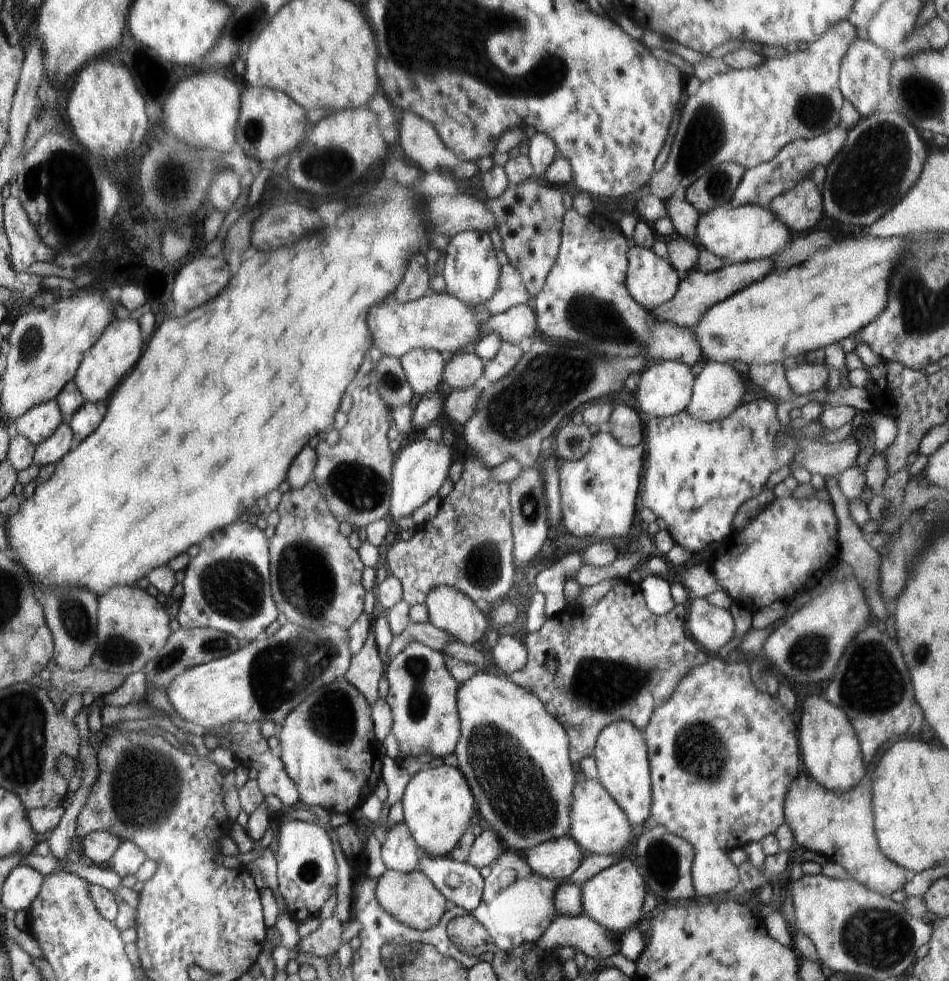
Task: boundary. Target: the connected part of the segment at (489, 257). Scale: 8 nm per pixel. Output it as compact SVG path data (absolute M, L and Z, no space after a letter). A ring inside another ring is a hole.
M476 230L460 232L448 239L444 250L444 268L442 274L446 284L446 293L452 294L470 306L478 306L484 300L490 300L498 288L500 264L489 233Z

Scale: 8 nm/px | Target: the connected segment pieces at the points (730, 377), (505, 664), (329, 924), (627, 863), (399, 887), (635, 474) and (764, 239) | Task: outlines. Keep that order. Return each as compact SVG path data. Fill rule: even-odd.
M706 361L702 372L695 376L692 398L685 412L702 422L728 418L746 393L742 375L728 363Z
M510 634L500 635L497 644L490 650L499 673L510 675L524 668L528 662L527 648Z
M338 918L325 919L320 926L297 944L302 952L328 958L342 946L342 923Z
M620 858L612 866L600 870L596 876L586 880L581 889L583 914L611 932L623 933L638 925L645 917L642 906L648 890L644 878L632 860Z
M386 870L378 878L376 886L376 898L380 906L402 924L409 926L415 931L426 931L438 922L446 912L446 898L440 894L440 891L432 884L432 881L424 872L420 870L404 873Z
M598 432L592 438L588 454L580 460L561 460L560 506L563 529L576 537L602 538L626 536L636 514L636 500L643 484L646 444L626 447L610 432Z
M743 204L736 208L716 206L710 212L700 214L694 242L700 249L724 259L726 264L747 263L776 255L776 252L789 241L790 233L782 226L776 214L767 208L753 204Z

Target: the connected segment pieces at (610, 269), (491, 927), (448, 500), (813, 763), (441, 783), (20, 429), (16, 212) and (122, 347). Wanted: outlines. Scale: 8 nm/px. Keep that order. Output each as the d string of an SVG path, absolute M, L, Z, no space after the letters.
M573 208L566 210L563 216L561 245L559 253L546 277L542 290L531 301L536 322L542 334L548 338L563 338L574 341L589 349L596 356L610 358L634 358L642 352L646 354L646 364L656 361L678 361L692 367L704 359L703 350L698 344L692 329L682 328L678 324L658 320L651 310L640 306L626 288L626 272L628 272L628 244L619 225L600 212L590 216L580 216Z
M504 849L498 860L491 864L491 872L484 879L482 902L473 910L472 915L486 926L496 948L510 952L521 944L537 942L553 923L558 915L554 896L560 884L561 880L536 874L528 866L523 853Z
M479 459L466 460L460 479L446 498L442 499L440 512L430 522L417 526L414 535L408 541L397 540L388 550L387 559L391 573L400 580L403 599L414 606L425 604L426 597L436 586L446 584L466 594L476 606L491 608L498 598L514 588L512 508L510 506L509 485L496 482L492 478L492 469L484 466Z
M812 694L803 703L803 711L798 723L799 752L801 770L812 776L820 786L830 792L846 792L858 786L868 774L863 761L860 740L846 716L846 712L830 704L823 695Z
M443 765L414 773L401 801L404 824L408 826L421 853L430 857L448 856L460 842L466 829L471 828L470 820L475 813L475 800L465 776L458 768Z
M54 399L32 407L14 422L11 429L13 429L12 433L20 434L32 444L37 445L50 439L63 421L63 413L60 412L60 406Z
M6 194L3 206L4 228L12 254L12 268L16 273L26 271L34 262L54 262L54 250L40 240L20 200Z
M132 315L126 319L114 320L106 330L103 336L100 336L99 342L95 343L90 351L84 355L80 368L76 371L76 376L72 380L82 394L85 402L104 402L108 401L108 396L112 390L120 384L120 380L132 370L136 360L142 354L142 338L140 338L140 326L136 318Z

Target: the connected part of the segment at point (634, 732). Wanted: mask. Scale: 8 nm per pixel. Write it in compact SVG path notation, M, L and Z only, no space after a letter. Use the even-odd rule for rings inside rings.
M618 720L618 722L608 724L597 735L593 754L600 784L612 796L614 802L617 802L618 806L622 808L630 824L636 829L645 826L645 820L648 818L652 806L652 785L647 748L642 732L638 728L634 728L626 720Z

